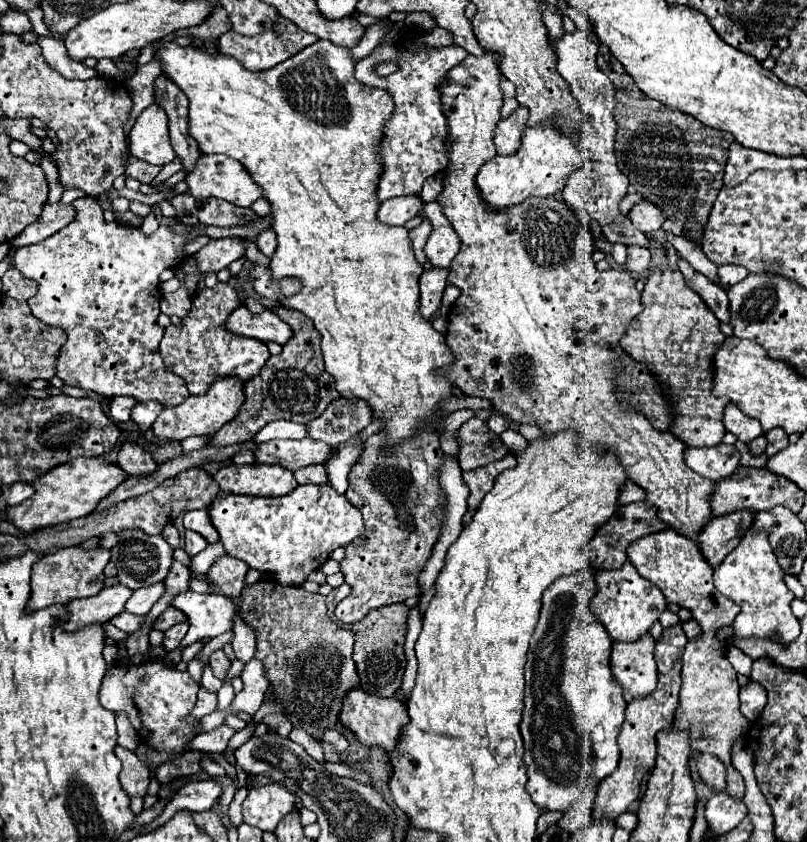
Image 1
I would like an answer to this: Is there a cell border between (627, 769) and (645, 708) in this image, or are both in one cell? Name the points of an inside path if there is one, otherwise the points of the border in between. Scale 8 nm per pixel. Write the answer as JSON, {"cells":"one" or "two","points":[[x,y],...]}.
{"cells":"one","points":[[634,738]]}

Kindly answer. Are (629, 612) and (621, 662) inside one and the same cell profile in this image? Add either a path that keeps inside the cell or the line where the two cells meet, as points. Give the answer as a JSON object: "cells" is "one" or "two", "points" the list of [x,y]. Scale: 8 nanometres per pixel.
{"cells":"two","points":[[613,642],[616,642],[617,644],[636,644],[636,641],[639,641],[643,636],[647,636],[647,634],[650,632]]}

